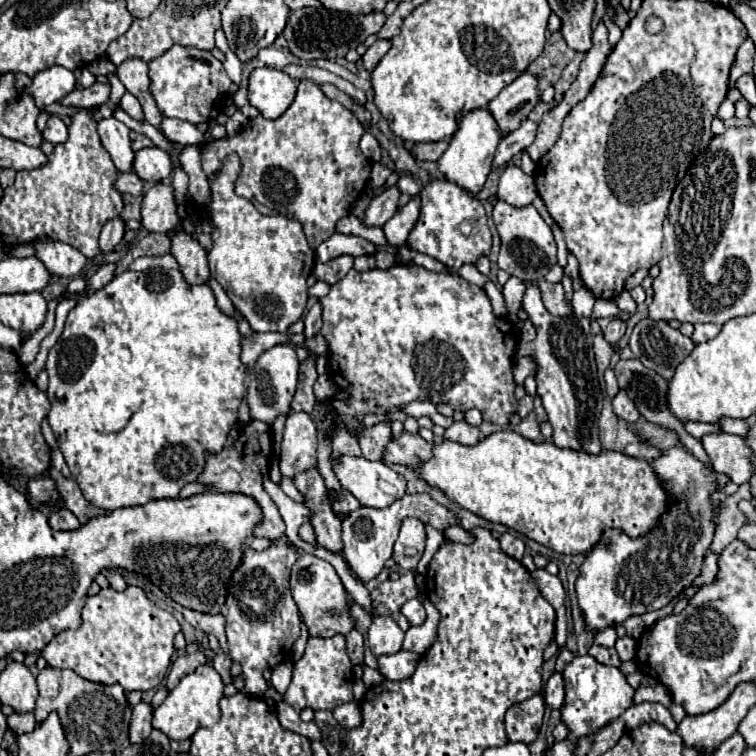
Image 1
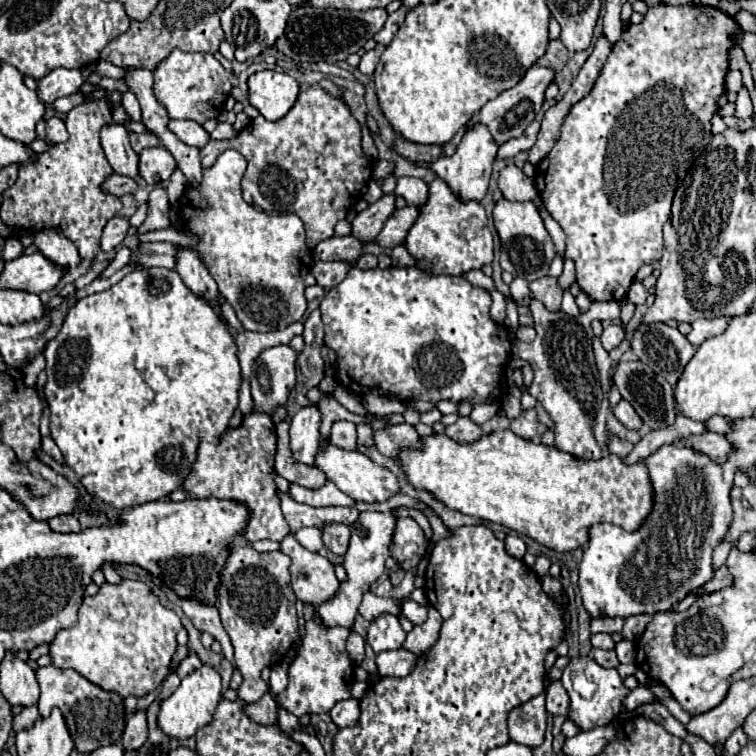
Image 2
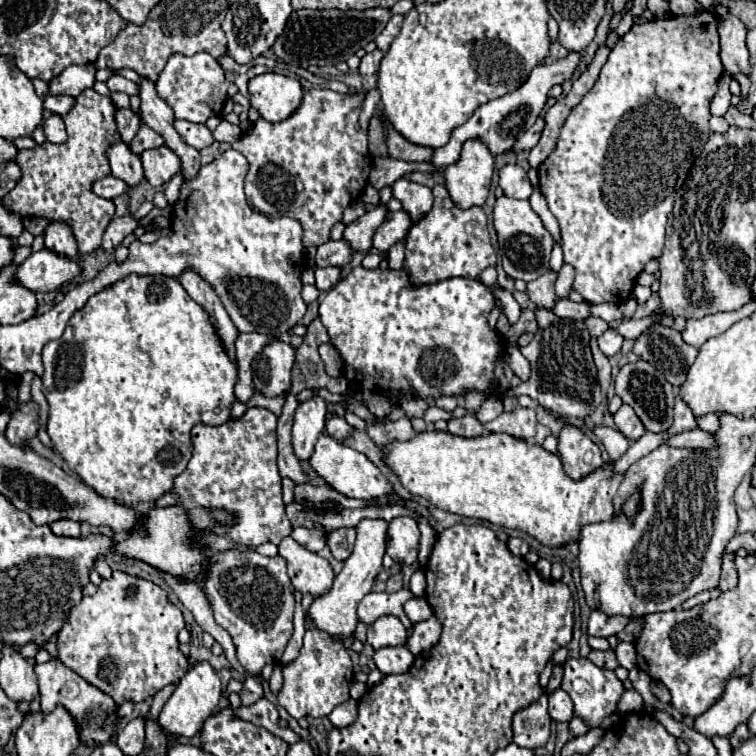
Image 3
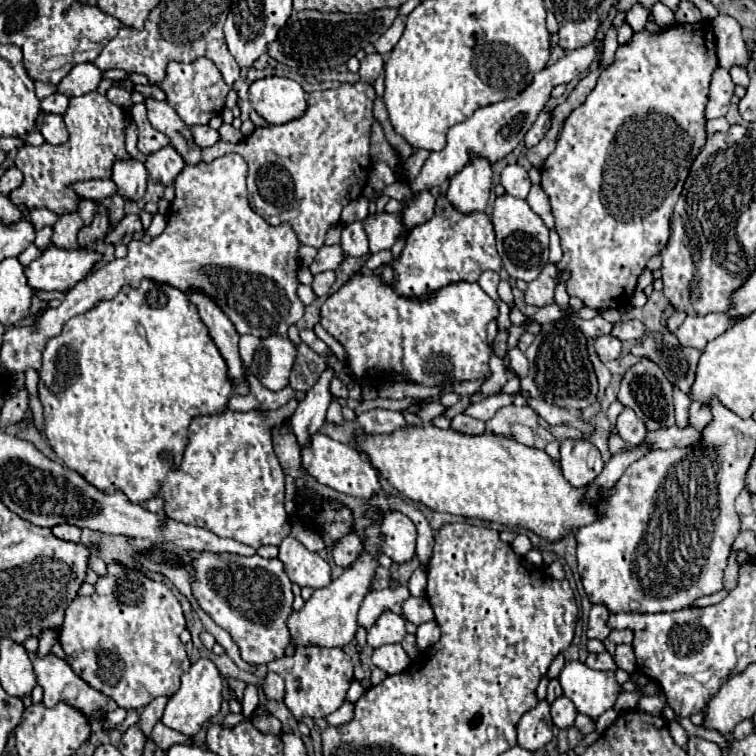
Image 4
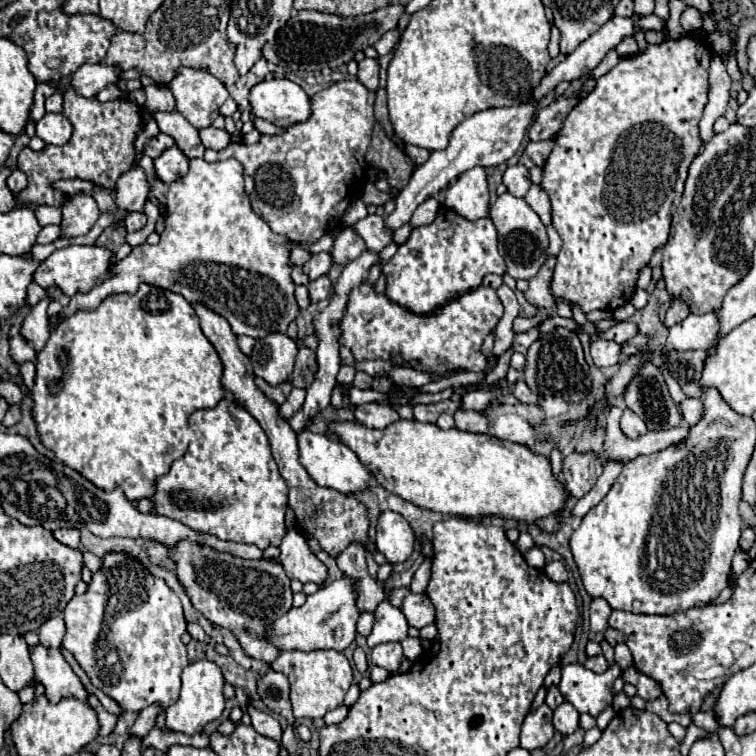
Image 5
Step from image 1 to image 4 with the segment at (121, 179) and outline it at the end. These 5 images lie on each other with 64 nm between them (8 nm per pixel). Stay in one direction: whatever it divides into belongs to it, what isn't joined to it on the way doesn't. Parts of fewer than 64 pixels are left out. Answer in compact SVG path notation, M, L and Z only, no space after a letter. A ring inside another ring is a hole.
M88 180L88 182L76 182L72 188L90 200L102 200L108 196L114 196L118 192L118 186L112 180Z

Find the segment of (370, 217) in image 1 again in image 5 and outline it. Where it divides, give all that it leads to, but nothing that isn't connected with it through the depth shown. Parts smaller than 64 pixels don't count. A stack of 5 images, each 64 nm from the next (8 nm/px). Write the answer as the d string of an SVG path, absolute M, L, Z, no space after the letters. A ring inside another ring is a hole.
M346 226L342 228L342 232L336 238L336 244L332 248L332 256L336 264L348 264L352 260L356 260L362 252L366 252L366 244L364 240L354 232L354 228Z

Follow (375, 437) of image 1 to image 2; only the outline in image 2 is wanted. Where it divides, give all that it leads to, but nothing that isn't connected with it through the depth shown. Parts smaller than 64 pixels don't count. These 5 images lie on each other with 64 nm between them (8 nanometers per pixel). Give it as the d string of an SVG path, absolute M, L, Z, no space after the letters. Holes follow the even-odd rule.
M360 424L358 426L358 442L362 446L374 446L374 428L370 424Z

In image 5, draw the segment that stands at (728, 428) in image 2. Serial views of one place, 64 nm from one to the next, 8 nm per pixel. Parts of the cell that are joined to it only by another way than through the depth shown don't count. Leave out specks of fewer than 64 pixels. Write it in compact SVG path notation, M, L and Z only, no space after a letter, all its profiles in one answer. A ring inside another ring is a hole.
M686 398L682 404L682 416L688 426L694 426L704 416L704 404L700 398Z

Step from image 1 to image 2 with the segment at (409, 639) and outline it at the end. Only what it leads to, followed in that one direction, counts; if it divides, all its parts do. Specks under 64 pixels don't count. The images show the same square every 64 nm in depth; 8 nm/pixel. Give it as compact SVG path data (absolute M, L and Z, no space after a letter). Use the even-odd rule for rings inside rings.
M428 604L428 620L420 626L414 626L404 640L403 647L410 652L414 652L416 656L426 652L428 648L432 648L432 644L438 640L440 636L440 628L442 628L442 616L438 614L438 610Z

